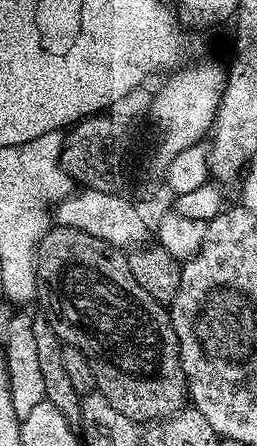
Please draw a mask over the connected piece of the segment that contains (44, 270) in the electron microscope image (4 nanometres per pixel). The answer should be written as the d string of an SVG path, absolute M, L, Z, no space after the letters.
M53 225L48 230L36 246L36 276L39 297L43 300L44 310L49 322L56 328L56 333L67 345L77 346L84 353L86 360L90 364L90 368L96 377L96 390L102 397L110 400L110 404L122 413L128 416L130 420L137 424L152 424L159 419L168 418L172 414L183 410L188 397L188 382L184 379L182 364L180 363L180 341L172 327L172 315L166 309L165 303L154 300L154 296L150 296L150 292L146 292L146 288L142 288L142 284L138 284L138 280L134 280L134 272L130 272L130 264L128 263L128 254L121 247L111 246L106 240L99 239L96 236L90 236L87 232L80 232L77 228Z

